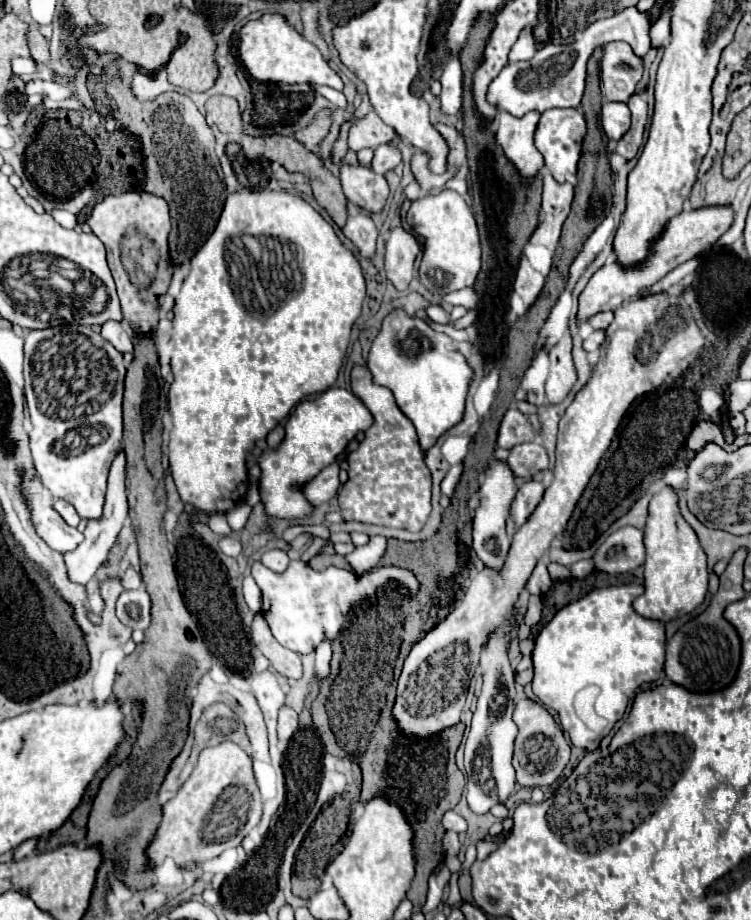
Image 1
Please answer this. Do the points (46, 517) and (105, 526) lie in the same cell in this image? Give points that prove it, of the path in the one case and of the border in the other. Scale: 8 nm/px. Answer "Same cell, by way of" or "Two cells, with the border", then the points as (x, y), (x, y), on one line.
Two cells, with the border (64, 555), (67, 552), (72, 552), (81, 544), (84, 540), (82, 532)

